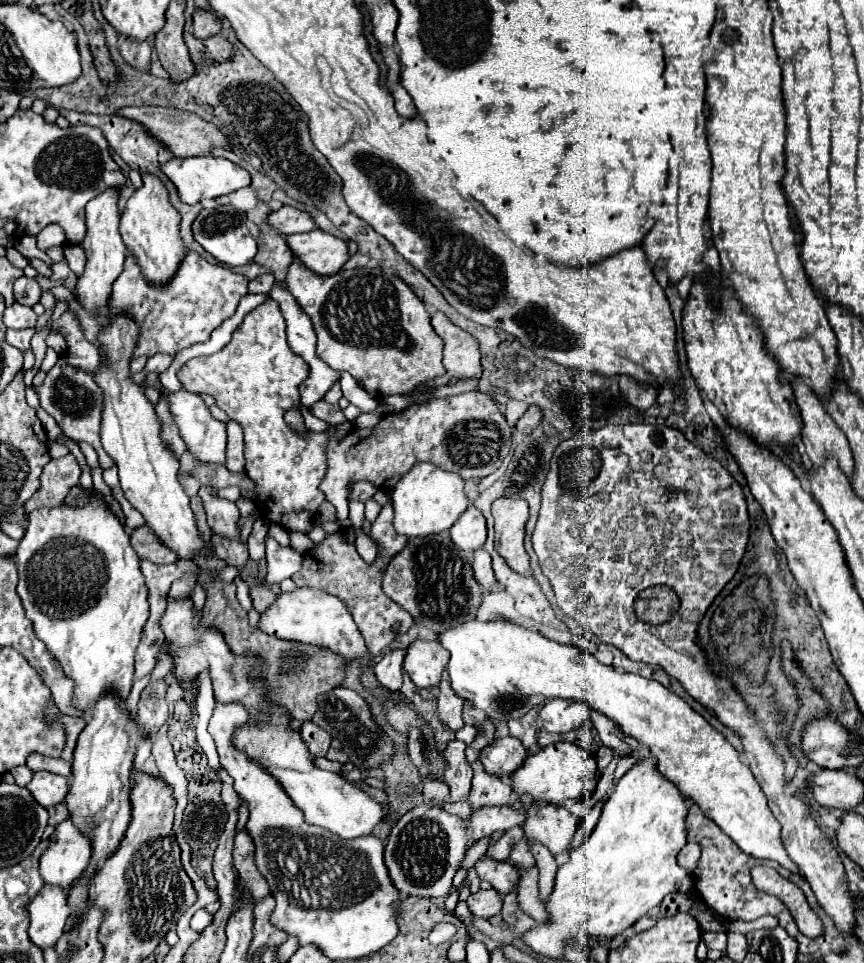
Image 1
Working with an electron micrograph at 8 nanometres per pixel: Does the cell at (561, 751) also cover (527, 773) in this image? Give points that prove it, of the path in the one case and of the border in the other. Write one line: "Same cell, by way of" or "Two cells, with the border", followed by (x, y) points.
Same cell, by way of (545, 765)

